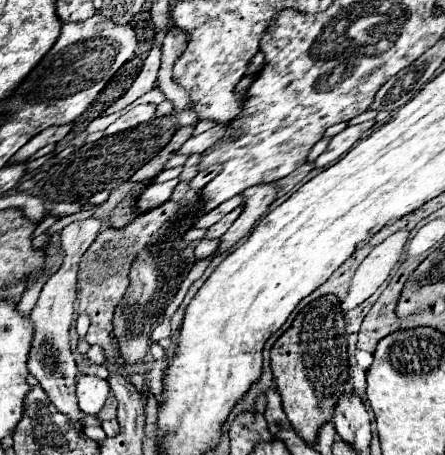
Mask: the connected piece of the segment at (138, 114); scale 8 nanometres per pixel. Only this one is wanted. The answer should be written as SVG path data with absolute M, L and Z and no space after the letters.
M137 104L133 108L129 108L123 116L119 116L107 130L105 134L115 134L121 130L129 130L131 126L139 126L147 120L151 120L155 116L155 104Z

